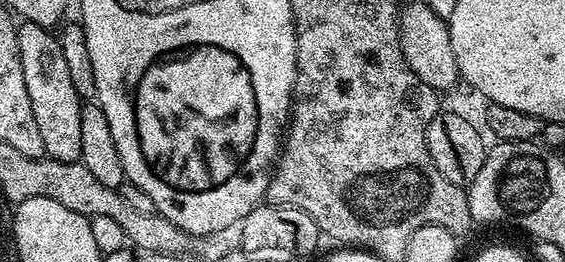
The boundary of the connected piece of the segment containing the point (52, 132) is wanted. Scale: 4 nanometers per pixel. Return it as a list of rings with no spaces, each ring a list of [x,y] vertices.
[[[28,21],[22,23],[17,27],[17,37],[23,81],[27,85],[27,97],[31,97],[31,113],[35,113],[35,125],[39,125],[39,133],[43,137],[45,155],[55,161],[78,162],[81,158],[79,117],[83,101],[75,93],[71,73],[67,73],[61,40],[50,28]]]

